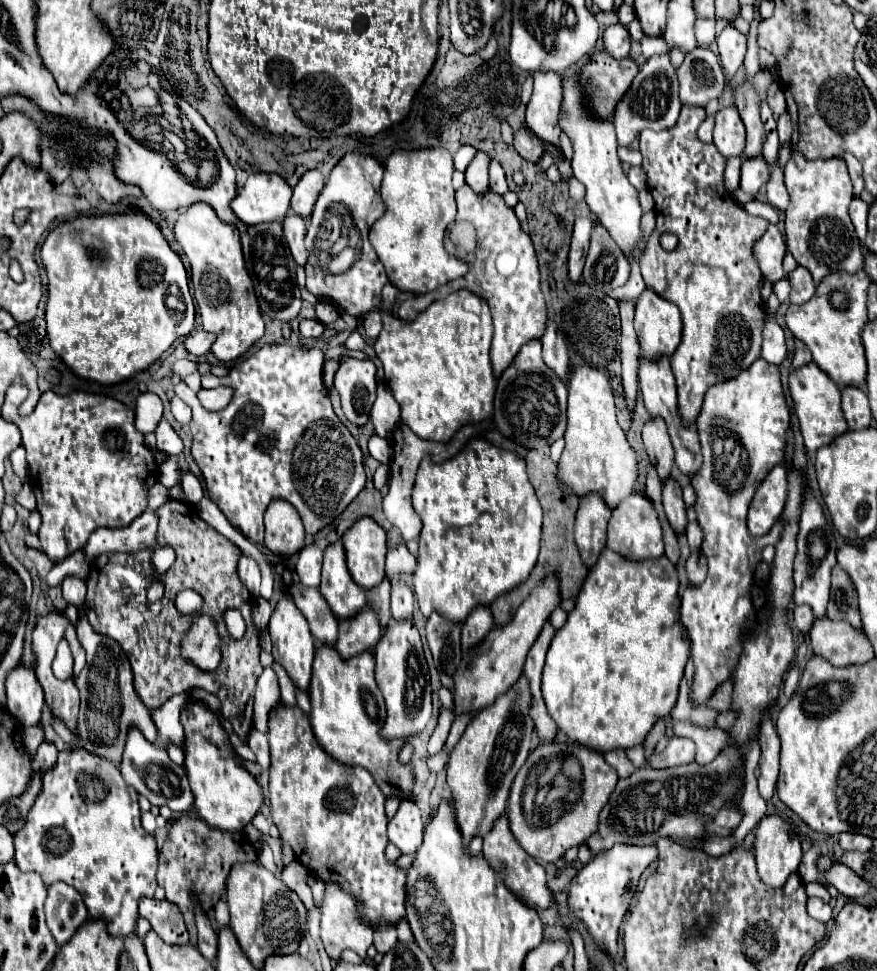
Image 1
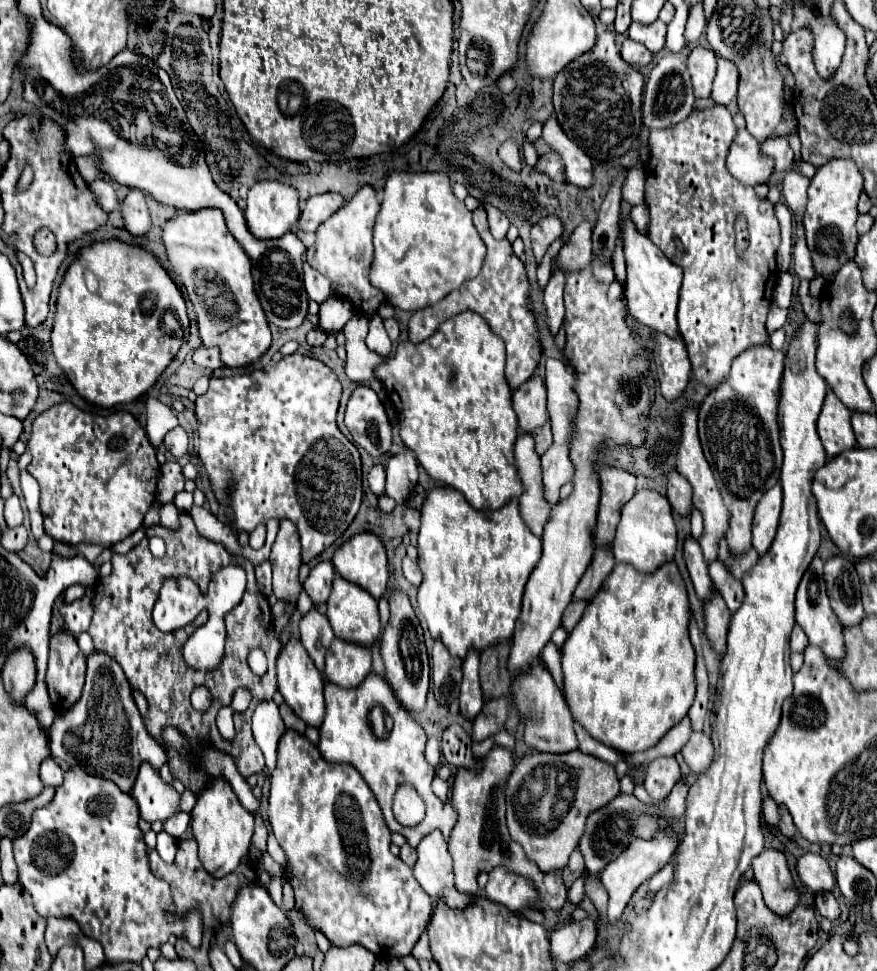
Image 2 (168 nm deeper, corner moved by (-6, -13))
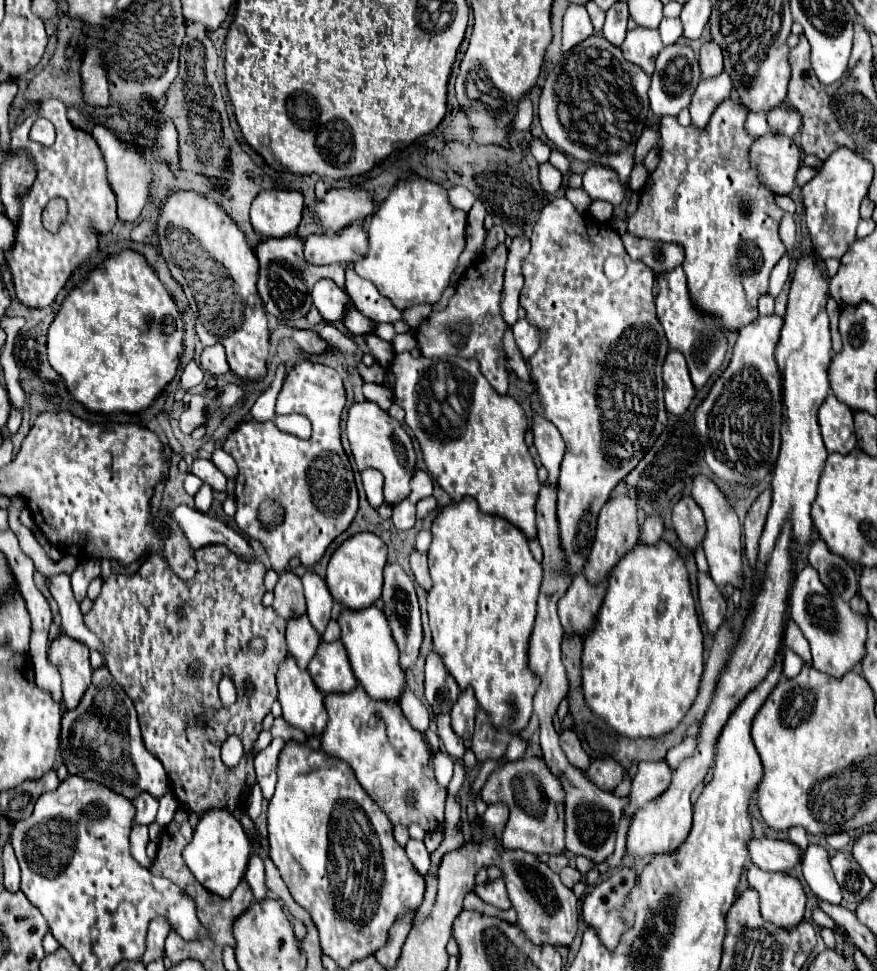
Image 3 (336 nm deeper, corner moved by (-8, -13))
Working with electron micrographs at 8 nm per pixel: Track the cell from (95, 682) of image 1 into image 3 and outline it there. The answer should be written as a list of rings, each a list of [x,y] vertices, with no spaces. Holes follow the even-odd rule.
[[[108,666],[94,670],[92,682],[78,708],[64,712],[58,752],[70,774],[104,784],[130,800],[140,792],[150,792],[158,798],[164,796],[166,770],[160,760],[146,750],[132,700],[114,680]]]

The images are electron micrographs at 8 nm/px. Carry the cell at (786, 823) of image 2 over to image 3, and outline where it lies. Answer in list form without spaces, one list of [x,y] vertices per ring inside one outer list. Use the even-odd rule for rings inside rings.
[[[808,844],[804,852],[804,862],[802,862],[802,872],[804,880],[808,882],[810,890],[830,902],[830,904],[840,904],[842,902],[842,892],[834,880],[834,874],[830,870],[830,858],[828,852],[818,846],[818,844]]]

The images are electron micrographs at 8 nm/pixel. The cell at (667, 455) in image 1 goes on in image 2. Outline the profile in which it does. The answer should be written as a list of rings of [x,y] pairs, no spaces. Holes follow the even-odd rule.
[[[672,472],[668,476],[668,500],[670,500],[670,506],[680,514],[680,516],[688,516],[692,510],[694,510],[694,504],[692,504],[692,488],[688,484],[688,480],[676,472]]]

